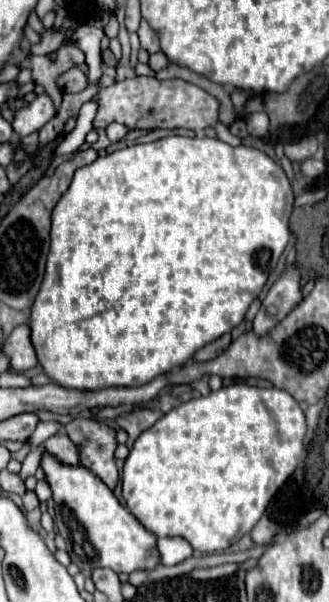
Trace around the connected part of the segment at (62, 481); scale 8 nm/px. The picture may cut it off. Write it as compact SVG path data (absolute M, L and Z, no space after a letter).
M45 453L41 467L47 473L47 483L55 499L55 525L65 537L67 553L79 569L109 567L115 573L153 571L161 563L157 537L149 533L137 519L117 501L113 491L89 469L77 465L63 465L53 455Z

